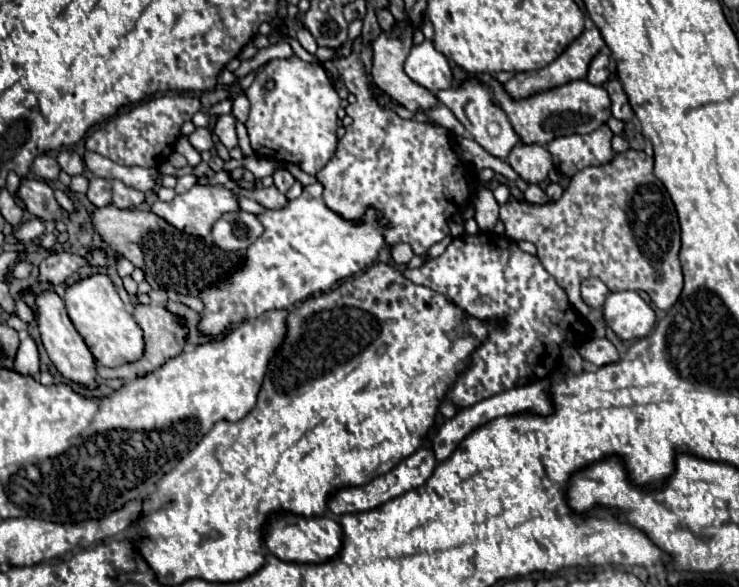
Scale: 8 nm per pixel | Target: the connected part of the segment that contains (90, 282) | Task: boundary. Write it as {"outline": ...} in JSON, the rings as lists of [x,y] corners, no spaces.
{"outline":[[[98,273],[98,275],[92,275],[88,279],[78,281],[72,287],[68,287],[64,303],[68,309],[68,317],[72,319],[74,327],[78,329],[78,333],[82,335],[82,339],[86,341],[88,349],[92,351],[94,359],[100,365],[118,367],[124,363],[138,361],[144,355],[146,343],[144,343],[142,329],[134,321],[134,317],[126,309],[126,305],[122,303],[114,283],[106,275]]]}

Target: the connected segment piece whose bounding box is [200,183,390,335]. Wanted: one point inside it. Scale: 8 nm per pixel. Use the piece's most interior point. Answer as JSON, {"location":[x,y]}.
{"location":[305,248]}

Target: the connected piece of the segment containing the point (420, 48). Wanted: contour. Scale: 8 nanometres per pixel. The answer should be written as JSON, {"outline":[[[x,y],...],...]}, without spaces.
{"outline":[[[424,39],[424,43],[410,49],[404,69],[412,81],[430,89],[432,93],[452,85],[452,65],[440,51],[434,49],[430,39]]]}

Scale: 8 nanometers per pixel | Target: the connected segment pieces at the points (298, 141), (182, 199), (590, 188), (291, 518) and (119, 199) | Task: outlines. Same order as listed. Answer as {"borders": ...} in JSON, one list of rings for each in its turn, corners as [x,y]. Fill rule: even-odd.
{"borders":[[[[298,57],[274,59],[256,73],[246,97],[252,105],[246,129],[256,155],[278,163],[294,163],[308,175],[316,175],[334,155],[340,97],[320,63],[312,65]],[[268,79],[274,83],[272,89],[266,89]]],[[[194,185],[188,193],[176,195],[170,203],[164,201],[156,201],[152,205],[154,213],[160,215],[162,219],[166,219],[170,225],[174,225],[176,229],[190,233],[190,235],[198,235],[198,237],[208,237],[212,231],[212,225],[230,211],[238,211],[238,195],[232,189],[226,189],[224,185]]],[[[628,149],[628,151],[624,151],[624,153],[614,155],[608,163],[584,167],[582,171],[578,171],[578,173],[570,179],[570,185],[564,189],[564,193],[562,193],[562,197],[560,197],[558,201],[548,201],[548,203],[544,203],[544,205],[532,205],[532,203],[528,203],[528,201],[518,201],[516,197],[510,195],[508,201],[500,205],[500,219],[502,219],[504,225],[506,225],[506,235],[508,235],[508,239],[512,239],[512,241],[532,241],[532,243],[536,245],[538,257],[540,257],[542,265],[544,265],[546,271],[556,279],[556,283],[566,291],[570,305],[572,305],[574,311],[580,313],[582,317],[586,317],[586,315],[590,313],[590,307],[580,299],[580,283],[582,283],[584,279],[588,279],[588,277],[598,277],[610,291],[626,291],[626,289],[640,291],[640,289],[644,289],[644,291],[650,295],[650,299],[656,303],[656,307],[660,307],[660,309],[664,309],[664,311],[670,309],[670,307],[676,303],[676,299],[678,299],[678,295],[680,295],[680,291],[682,291],[682,269],[680,269],[680,261],[678,261],[678,253],[680,253],[680,225],[678,225],[678,215],[676,215],[674,203],[672,203],[672,199],[670,199],[666,187],[662,185],[660,179],[654,177],[652,165],[654,165],[654,159],[652,159],[650,155],[646,155],[644,151]]],[[[280,513],[280,517],[272,515],[268,529],[264,529],[264,547],[282,561],[322,563],[340,551],[342,529],[332,517],[296,517],[294,513]]],[[[112,181],[112,187],[114,187],[114,205],[118,209],[132,209],[132,207],[138,207],[140,203],[144,203],[144,193],[138,191],[138,189],[132,189],[132,187],[126,187],[122,181]]]]}

